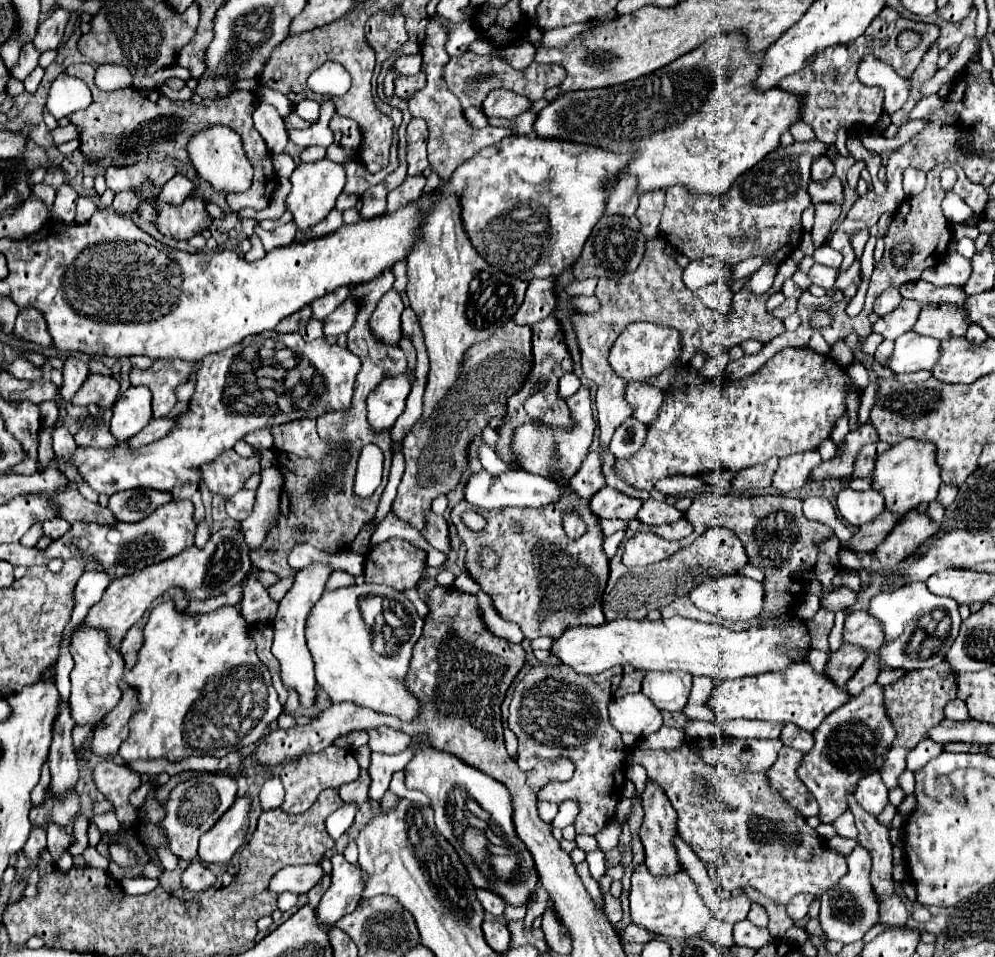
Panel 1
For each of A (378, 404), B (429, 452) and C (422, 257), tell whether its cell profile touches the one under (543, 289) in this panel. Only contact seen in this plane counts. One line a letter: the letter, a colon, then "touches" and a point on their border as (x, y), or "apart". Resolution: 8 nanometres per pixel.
A: apart
B: touches (520, 324)
C: touches (516, 312)

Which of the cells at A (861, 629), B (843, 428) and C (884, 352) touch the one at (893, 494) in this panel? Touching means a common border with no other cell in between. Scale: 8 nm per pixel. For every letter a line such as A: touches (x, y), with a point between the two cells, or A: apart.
A: apart
B: apart
C: apart

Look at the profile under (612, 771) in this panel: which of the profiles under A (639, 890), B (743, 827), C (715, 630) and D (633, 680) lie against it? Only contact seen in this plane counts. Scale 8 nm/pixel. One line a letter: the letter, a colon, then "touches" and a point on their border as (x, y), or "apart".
A: apart
B: touches (625, 759)
C: touches (589, 673)
D: touches (618, 686)

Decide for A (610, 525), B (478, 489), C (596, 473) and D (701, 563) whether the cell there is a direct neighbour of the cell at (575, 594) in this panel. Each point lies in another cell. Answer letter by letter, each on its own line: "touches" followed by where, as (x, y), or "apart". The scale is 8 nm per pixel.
A: touches (599, 528)
B: touches (514, 506)
C: touches (579, 495)
D: touches (604, 592)

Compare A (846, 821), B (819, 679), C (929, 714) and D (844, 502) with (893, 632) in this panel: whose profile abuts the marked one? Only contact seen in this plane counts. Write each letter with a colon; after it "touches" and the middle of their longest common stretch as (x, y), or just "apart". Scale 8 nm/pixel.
A: apart
B: apart
C: touches (927, 667)
D: apart

